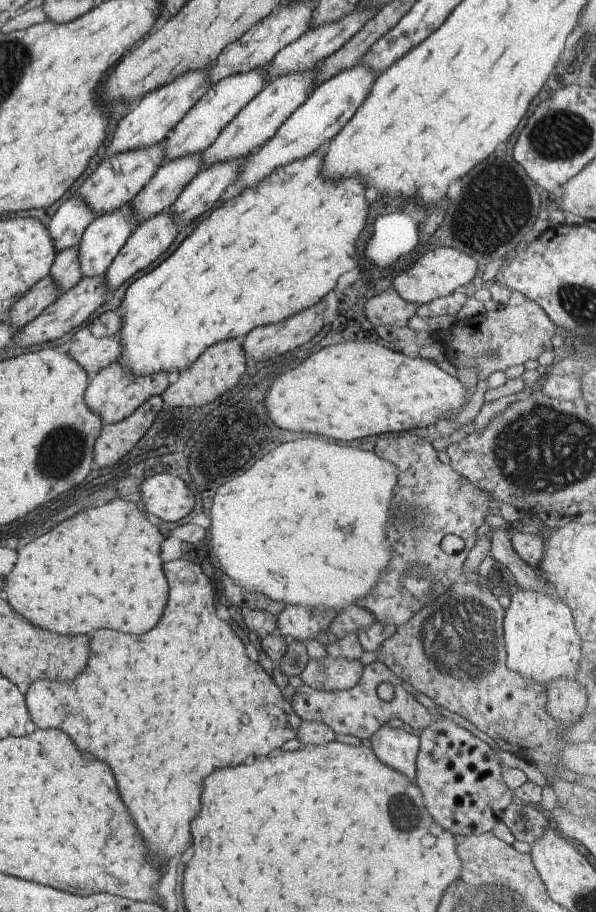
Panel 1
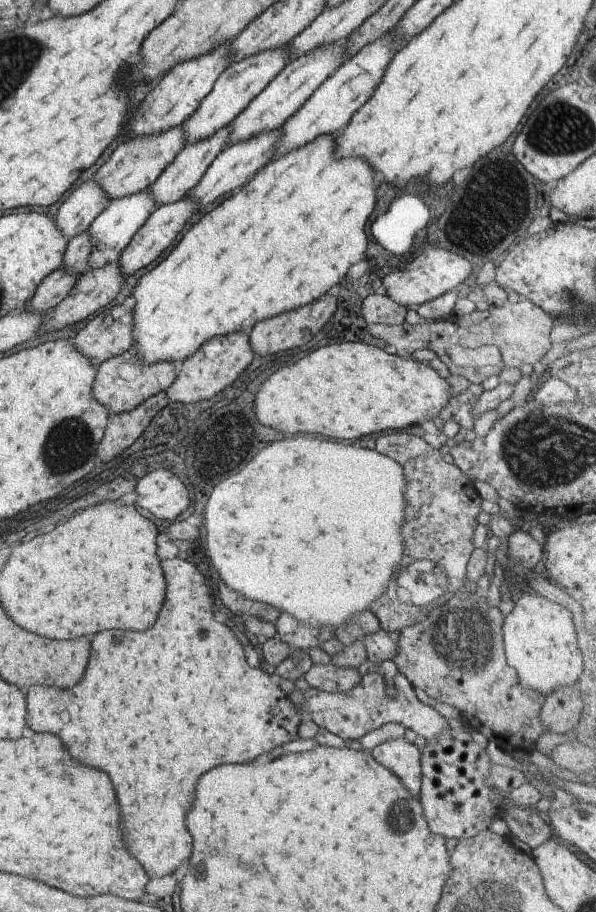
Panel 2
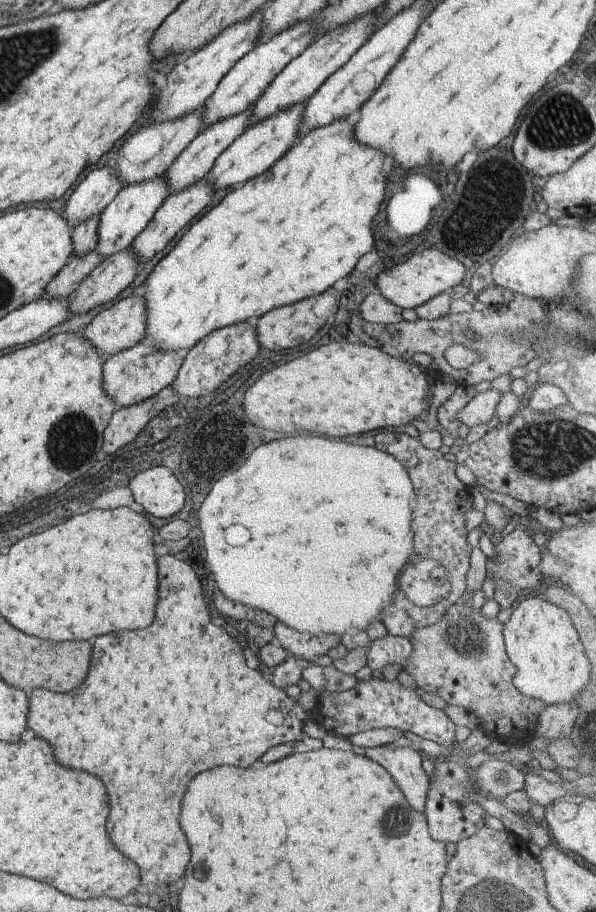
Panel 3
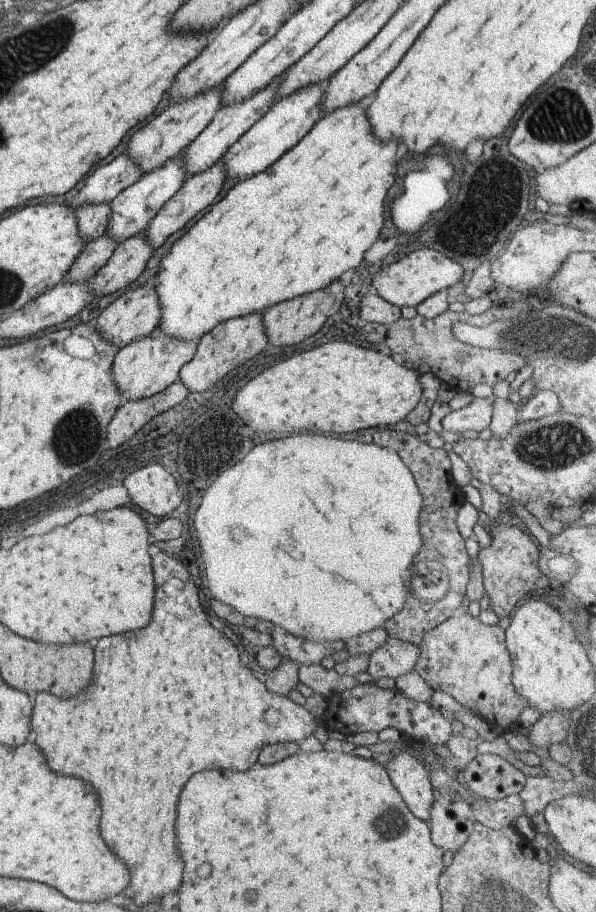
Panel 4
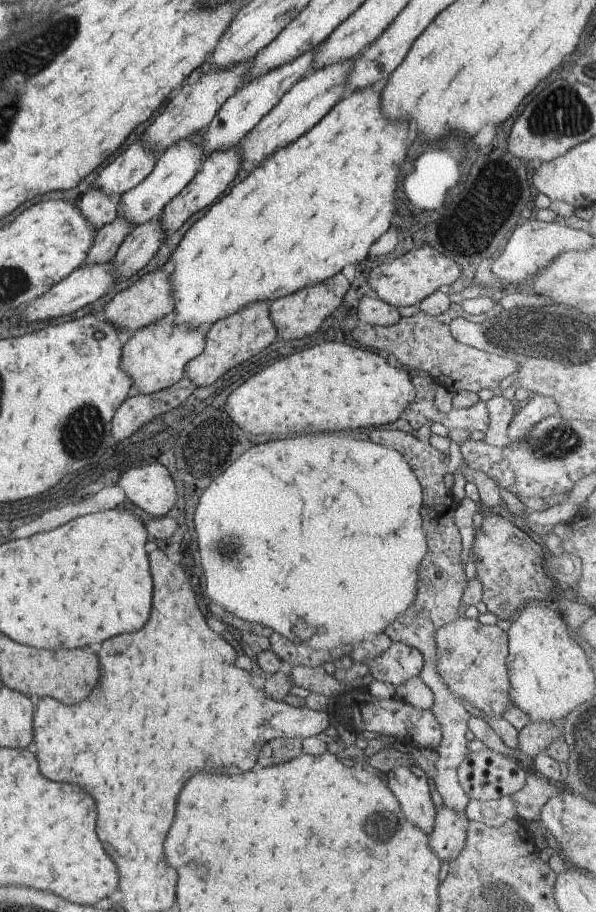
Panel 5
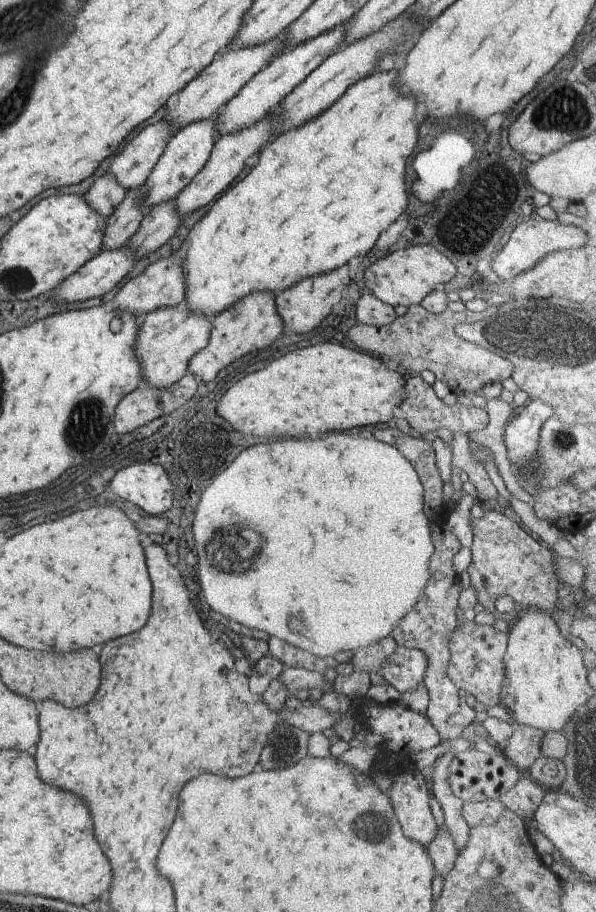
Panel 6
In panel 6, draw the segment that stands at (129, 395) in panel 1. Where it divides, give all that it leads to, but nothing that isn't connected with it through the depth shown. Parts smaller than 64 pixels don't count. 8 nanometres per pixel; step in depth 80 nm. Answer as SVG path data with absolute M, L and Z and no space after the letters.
M183 302L144 314L139 324L132 349L142 364L141 384L156 389L172 385L187 373L189 360L206 345L212 327L211 318L191 313Z

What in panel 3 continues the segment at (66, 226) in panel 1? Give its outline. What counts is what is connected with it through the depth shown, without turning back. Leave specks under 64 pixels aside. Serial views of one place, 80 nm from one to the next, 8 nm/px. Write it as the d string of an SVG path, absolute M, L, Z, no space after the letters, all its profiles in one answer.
M105 166L89 172L73 188L60 215L72 230L84 220L99 215L123 186L112 172L112 167Z

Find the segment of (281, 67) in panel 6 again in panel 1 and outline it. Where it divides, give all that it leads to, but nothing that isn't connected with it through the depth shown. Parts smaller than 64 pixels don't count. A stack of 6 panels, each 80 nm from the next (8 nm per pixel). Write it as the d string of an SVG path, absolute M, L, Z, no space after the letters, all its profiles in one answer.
M201 154L181 156L177 160L162 163L153 178L145 184L143 190L133 196L128 203L133 210L133 218L137 224L151 218L153 214L169 208L181 194L181 190L198 174L201 167Z

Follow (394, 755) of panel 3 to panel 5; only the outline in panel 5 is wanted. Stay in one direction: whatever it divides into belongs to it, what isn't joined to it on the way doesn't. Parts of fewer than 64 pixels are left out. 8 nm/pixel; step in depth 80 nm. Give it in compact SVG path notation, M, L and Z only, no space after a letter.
M417 765L397 766L386 772L388 787L399 801L402 816L428 835L434 823L429 781Z

